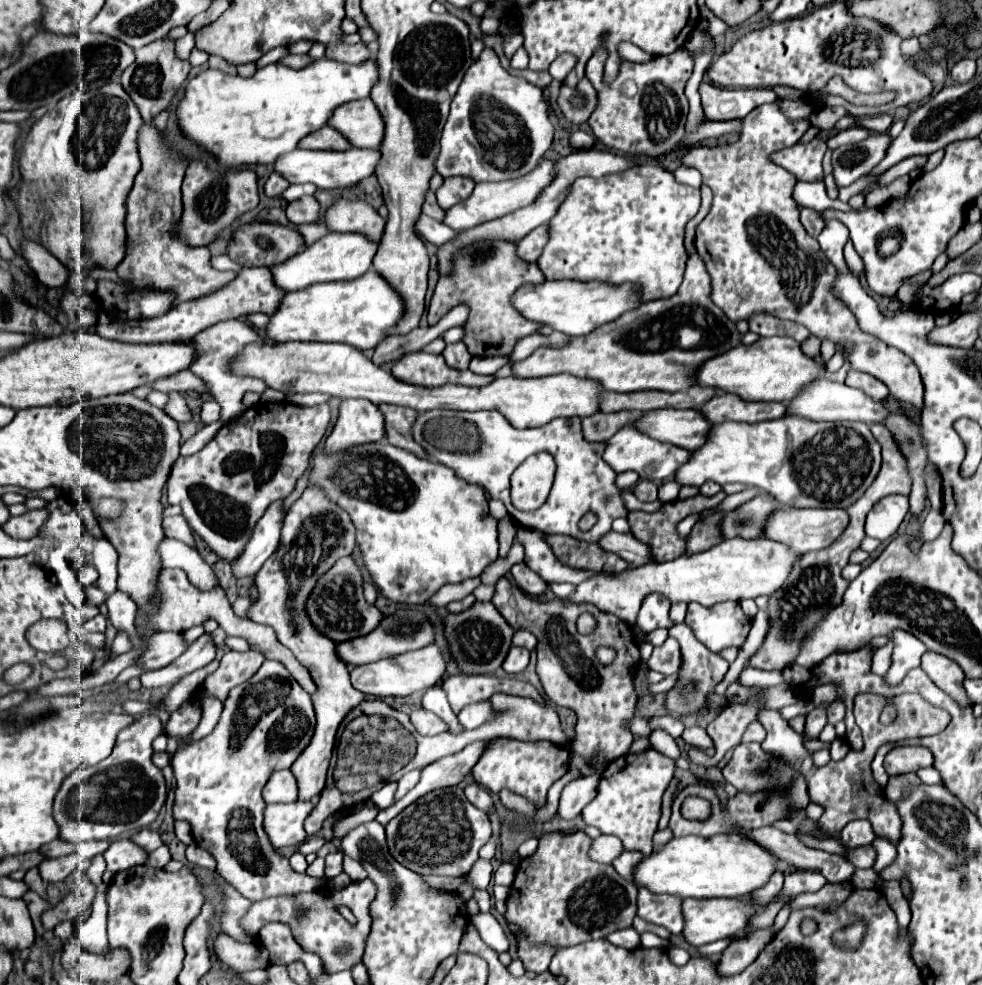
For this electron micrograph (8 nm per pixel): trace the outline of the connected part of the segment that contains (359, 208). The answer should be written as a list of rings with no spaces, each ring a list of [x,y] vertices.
[[[336,200],[326,210],[326,226],[332,232],[364,232],[378,240],[384,232],[384,218],[364,200]]]

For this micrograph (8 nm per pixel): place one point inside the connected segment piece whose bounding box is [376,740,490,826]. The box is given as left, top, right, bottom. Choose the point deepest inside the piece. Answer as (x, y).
(451, 770)

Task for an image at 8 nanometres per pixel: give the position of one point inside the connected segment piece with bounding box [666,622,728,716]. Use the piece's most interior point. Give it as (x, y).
(702, 670)

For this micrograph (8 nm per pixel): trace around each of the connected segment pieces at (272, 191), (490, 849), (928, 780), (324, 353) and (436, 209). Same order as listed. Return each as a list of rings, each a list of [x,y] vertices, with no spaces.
[[[272,174],[272,176],[266,180],[264,192],[266,192],[266,196],[280,196],[288,186],[290,186],[290,184],[288,184],[288,180],[284,180],[284,176]]]
[[[492,836],[492,838],[484,844],[484,848],[480,850],[480,858],[494,858],[494,854],[496,854],[498,848],[500,848],[500,836]]]
[[[922,768],[916,772],[920,776],[920,780],[924,784],[942,784],[942,778],[940,778],[940,772],[936,772],[936,768]]]
[[[284,342],[256,346],[250,344],[232,364],[236,374],[248,374],[266,380],[274,390],[292,392],[322,392],[336,398],[366,398],[374,404],[408,406],[418,412],[446,408],[446,410],[498,410],[516,428],[542,426],[558,416],[592,416],[600,412],[600,398],[604,388],[596,380],[580,380],[568,374],[544,376],[544,378],[496,378],[482,388],[452,386],[446,388],[420,388],[398,382],[388,370],[376,368],[358,348],[348,344],[324,344],[324,342]]]
[[[430,190],[430,192],[428,192],[428,196],[426,196],[426,202],[424,202],[424,206],[422,206],[422,212],[424,212],[424,214],[428,214],[430,218],[438,220],[438,222],[444,222],[444,216],[446,216],[446,212],[438,206],[436,196],[434,196],[434,192],[432,192],[432,190]]]

